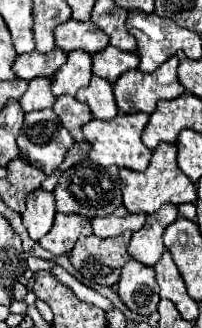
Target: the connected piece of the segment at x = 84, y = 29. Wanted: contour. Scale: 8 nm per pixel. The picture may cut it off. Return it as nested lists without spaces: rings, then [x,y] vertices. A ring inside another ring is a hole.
[[[65,21],[55,29],[55,45],[63,49],[65,53],[71,51],[87,51],[87,53],[99,53],[109,45],[107,35],[95,27],[91,21],[79,23],[79,21]]]

